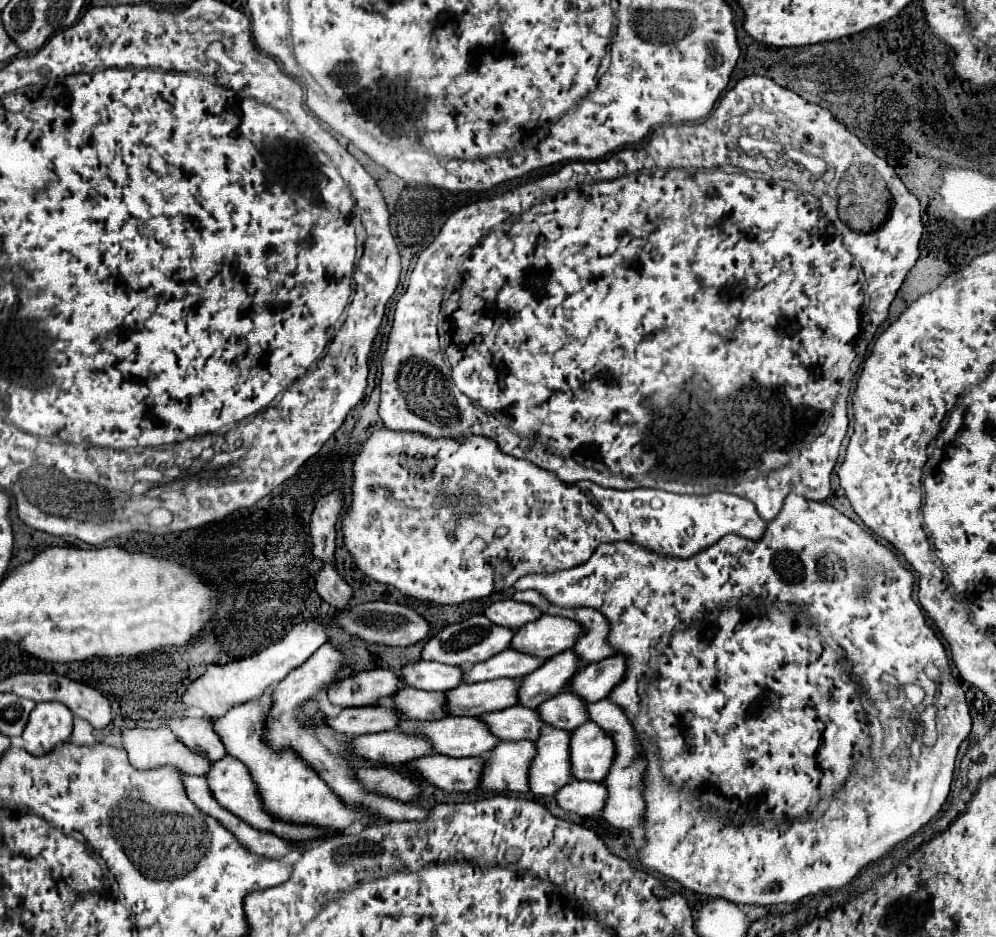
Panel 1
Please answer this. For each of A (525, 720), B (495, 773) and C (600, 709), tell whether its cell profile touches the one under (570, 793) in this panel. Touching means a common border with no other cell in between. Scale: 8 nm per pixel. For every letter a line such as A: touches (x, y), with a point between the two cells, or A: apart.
A: apart
B: apart
C: touches (606, 797)

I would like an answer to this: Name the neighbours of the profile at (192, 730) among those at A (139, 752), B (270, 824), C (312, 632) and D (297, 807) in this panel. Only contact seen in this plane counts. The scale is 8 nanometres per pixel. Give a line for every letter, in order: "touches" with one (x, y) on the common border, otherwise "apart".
A: touches (186, 745)
B: touches (219, 758)
C: touches (206, 718)
D: touches (219, 738)

